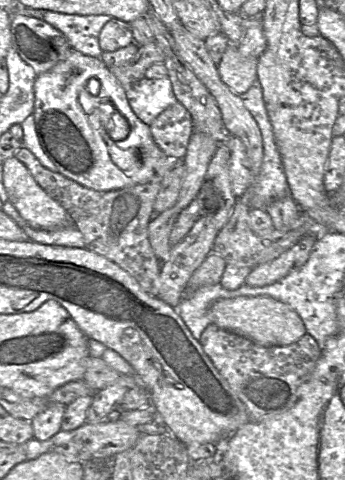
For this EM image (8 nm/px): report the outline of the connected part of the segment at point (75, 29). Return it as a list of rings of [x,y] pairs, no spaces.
[[[19,5],[11,12],[19,12],[46,21],[66,37],[71,48],[84,55],[99,58],[103,53],[99,45],[99,35],[103,26],[112,19],[105,14],[67,14]]]

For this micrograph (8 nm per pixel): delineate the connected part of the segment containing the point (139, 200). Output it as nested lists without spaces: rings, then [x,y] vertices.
[[[23,146],[17,150],[14,157],[27,167],[39,186],[69,213],[84,237],[86,249],[116,263],[134,277],[146,293],[155,297],[158,295],[162,262],[150,244],[148,225],[155,213],[154,202],[161,182],[139,184],[107,192],[95,191],[59,172],[45,168],[36,156]]]

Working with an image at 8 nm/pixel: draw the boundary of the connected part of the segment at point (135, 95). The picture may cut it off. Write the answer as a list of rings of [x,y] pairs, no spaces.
[[[168,77],[143,78],[125,89],[125,93],[133,112],[147,125],[166,108],[178,102]]]

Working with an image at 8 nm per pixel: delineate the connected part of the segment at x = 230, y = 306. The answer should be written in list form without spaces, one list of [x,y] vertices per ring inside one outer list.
[[[240,296],[216,300],[211,308],[212,324],[245,337],[263,347],[288,346],[306,334],[305,325],[289,305],[268,296]]]

